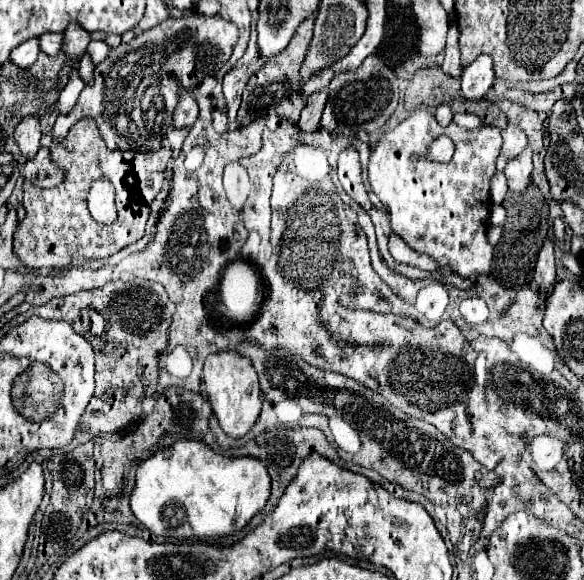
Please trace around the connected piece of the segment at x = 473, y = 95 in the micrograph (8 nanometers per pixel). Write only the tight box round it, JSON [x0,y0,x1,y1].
[462,56,494,100]

